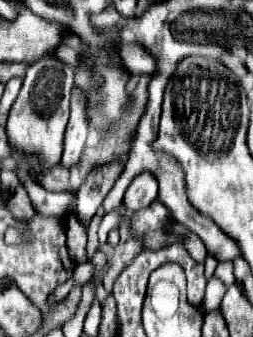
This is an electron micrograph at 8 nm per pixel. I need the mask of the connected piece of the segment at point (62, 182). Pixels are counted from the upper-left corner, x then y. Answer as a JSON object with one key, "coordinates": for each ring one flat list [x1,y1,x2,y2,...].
{"coordinates":[[58,164,56,168,50,168,50,172,42,172,42,178,38,180,50,192,72,192,76,200,76,188,72,188,70,182,70,170,66,170,64,166]]}

